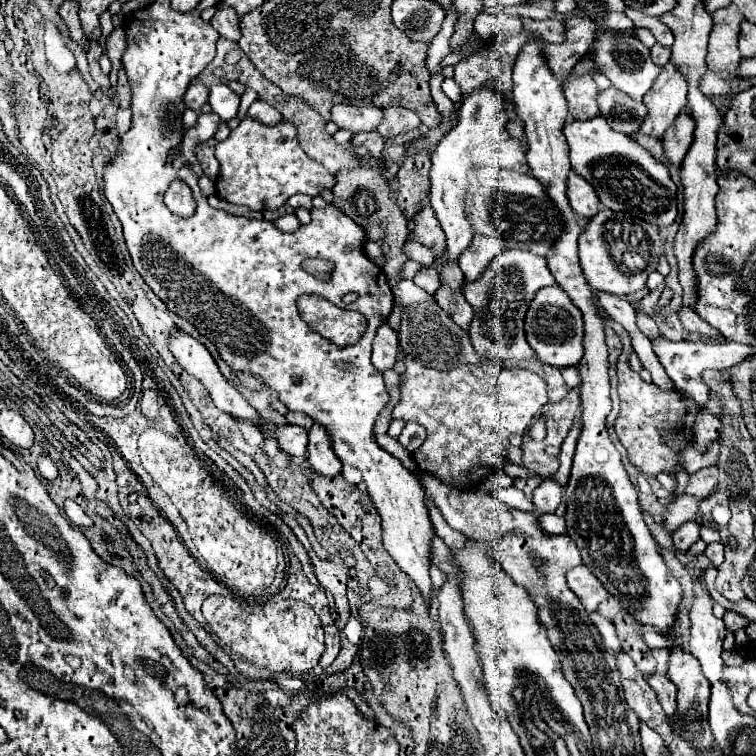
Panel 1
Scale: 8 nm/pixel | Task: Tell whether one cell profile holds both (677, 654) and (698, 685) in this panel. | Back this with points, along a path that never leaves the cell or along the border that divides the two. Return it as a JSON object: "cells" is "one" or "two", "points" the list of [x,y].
{"cells":"one","points":[[680,672]]}

